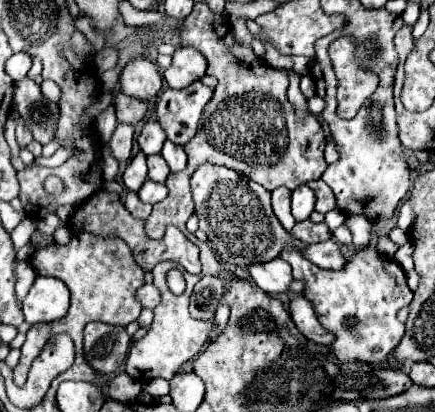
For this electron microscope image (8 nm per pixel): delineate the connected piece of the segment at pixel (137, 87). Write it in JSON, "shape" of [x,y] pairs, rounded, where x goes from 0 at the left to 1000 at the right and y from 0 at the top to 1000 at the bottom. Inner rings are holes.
{"shape":[[[340,138],[303,143],[276,182],[276,211],[290,231],[303,231],[331,245],[359,235],[363,221],[372,216],[363,158]]]}

